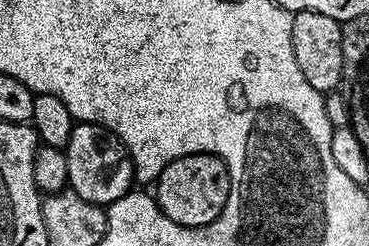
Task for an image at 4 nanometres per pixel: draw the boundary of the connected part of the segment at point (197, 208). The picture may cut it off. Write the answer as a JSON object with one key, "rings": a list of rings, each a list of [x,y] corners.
{"rings":[[[198,152],[171,160],[169,166],[160,168],[159,178],[153,184],[153,195],[159,201],[159,209],[173,218],[173,222],[200,228],[216,220],[225,210],[230,189],[229,170],[223,159],[208,152]]]}

